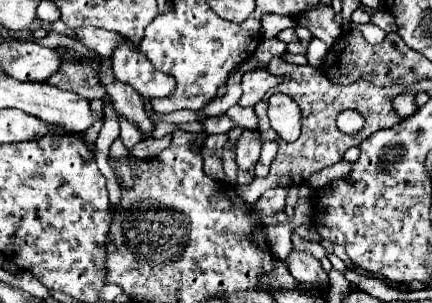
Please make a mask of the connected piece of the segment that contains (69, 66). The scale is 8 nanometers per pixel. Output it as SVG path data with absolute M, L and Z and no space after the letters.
M57 46L55 50L61 56L61 66L53 76L47 78L47 84L57 86L61 90L71 90L71 92L83 96L89 102L91 100L101 100L105 96L105 88L101 86L99 76L93 70L93 66L87 64L87 62L67 58L63 54L65 48L61 48L61 46Z

